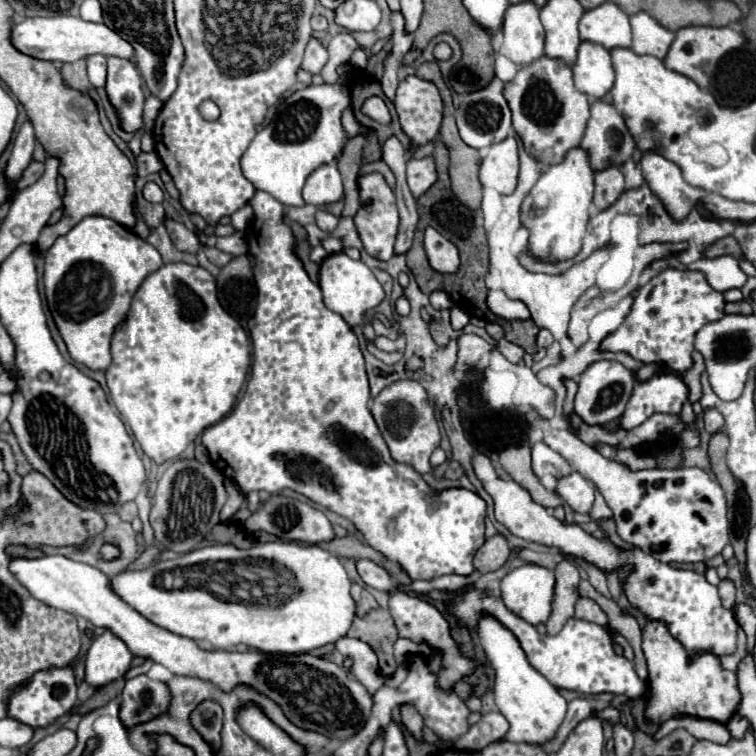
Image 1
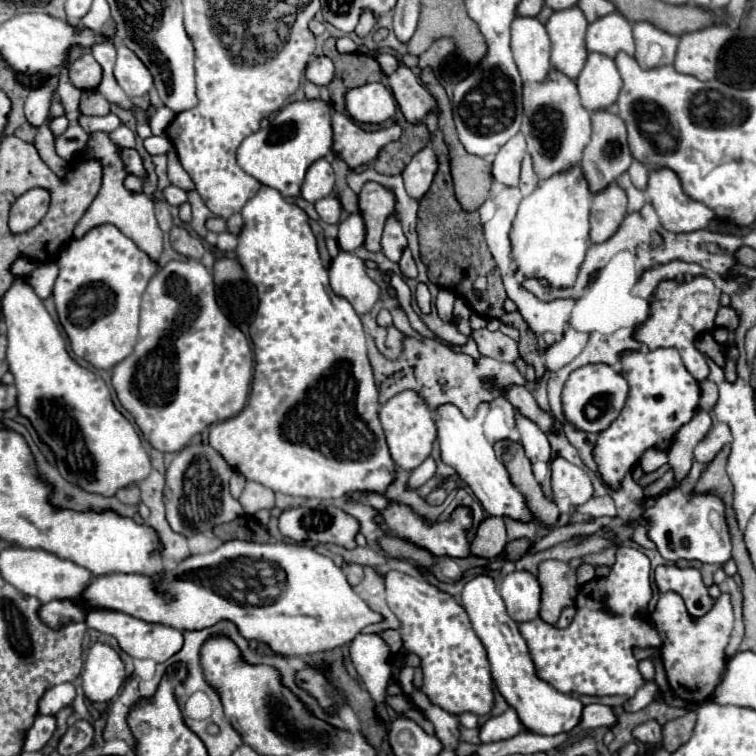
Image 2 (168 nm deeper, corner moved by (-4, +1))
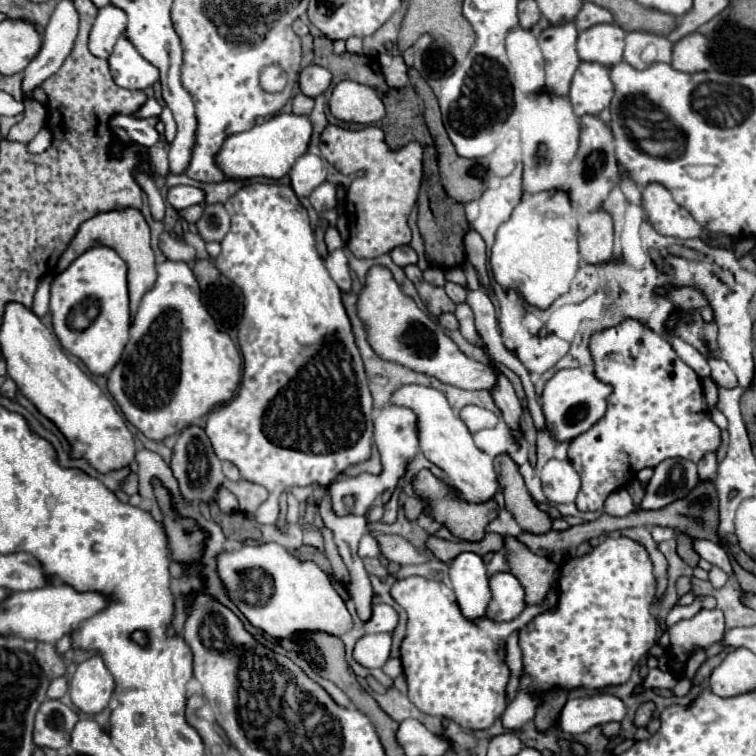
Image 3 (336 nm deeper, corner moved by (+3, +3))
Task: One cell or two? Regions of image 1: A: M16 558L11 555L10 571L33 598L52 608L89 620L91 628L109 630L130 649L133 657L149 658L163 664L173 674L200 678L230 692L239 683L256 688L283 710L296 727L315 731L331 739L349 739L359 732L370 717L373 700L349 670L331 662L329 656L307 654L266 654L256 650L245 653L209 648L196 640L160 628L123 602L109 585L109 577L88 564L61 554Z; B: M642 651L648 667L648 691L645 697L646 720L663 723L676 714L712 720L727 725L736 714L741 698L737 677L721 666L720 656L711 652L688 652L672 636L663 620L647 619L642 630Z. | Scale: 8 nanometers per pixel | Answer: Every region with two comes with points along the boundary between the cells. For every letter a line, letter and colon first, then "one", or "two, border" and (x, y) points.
A: one
B: one

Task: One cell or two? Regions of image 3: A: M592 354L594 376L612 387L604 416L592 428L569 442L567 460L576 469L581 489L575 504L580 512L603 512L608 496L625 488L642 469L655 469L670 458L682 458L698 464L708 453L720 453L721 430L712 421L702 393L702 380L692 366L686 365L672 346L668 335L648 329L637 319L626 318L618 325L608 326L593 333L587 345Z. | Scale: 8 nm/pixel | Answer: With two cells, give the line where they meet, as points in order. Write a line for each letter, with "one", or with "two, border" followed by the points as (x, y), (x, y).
A: one

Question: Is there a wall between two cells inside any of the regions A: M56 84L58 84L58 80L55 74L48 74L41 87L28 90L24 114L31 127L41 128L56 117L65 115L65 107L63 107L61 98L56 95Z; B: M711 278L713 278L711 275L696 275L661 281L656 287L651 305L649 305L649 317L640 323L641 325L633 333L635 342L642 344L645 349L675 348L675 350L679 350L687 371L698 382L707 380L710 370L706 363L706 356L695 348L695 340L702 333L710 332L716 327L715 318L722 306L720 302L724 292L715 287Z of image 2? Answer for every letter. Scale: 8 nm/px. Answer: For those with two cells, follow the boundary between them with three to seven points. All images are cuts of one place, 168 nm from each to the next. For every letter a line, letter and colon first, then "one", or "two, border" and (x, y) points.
A: two, border (55, 93), (49, 103), (47, 116), (49, 122)
B: one

